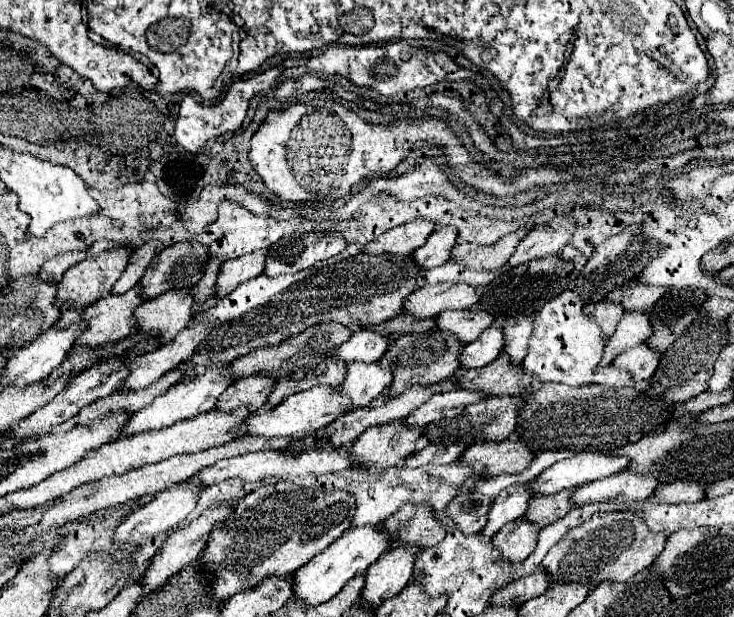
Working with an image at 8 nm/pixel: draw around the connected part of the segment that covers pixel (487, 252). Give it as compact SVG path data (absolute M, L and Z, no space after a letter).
M519 229L517 233L509 233L501 237L491 247L481 245L455 245L451 249L451 261L459 263L461 267L469 267L471 271L491 271L501 269L505 261L511 257L513 249L519 245L521 237L525 237L529 229Z

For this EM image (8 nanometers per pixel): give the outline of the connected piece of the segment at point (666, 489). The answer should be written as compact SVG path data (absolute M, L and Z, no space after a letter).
M671 483L671 485L659 485L657 491L647 499L647 503L693 503L705 497L705 487L697 483Z

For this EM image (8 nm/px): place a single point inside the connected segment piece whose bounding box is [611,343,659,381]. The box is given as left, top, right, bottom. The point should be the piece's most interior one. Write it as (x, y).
(640, 362)

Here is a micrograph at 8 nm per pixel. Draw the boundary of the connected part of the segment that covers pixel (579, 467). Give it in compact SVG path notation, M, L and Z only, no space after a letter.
M577 453L577 457L557 461L541 471L535 479L527 483L527 487L533 495L543 497L559 493L563 489L585 485L595 479L603 479L625 469L625 465L625 457L613 457L607 453Z

